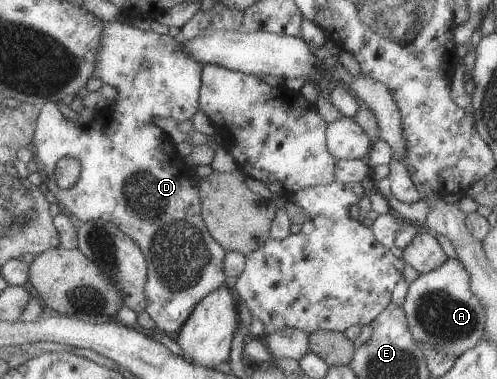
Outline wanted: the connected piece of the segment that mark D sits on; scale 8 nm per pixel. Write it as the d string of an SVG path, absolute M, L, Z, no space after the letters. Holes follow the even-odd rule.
M120 20L105 21L102 24L100 32L98 49L96 50L93 59L93 78L99 78L103 84L109 84L116 89L116 96L114 97L114 104L110 107L96 110L93 119L80 126L75 126L74 122L70 120L64 120L55 103L43 103L42 107L38 109L38 115L36 118L36 125L34 128L34 135L32 143L35 144L35 152L37 152L35 158L36 163L43 164L43 169L49 178L45 184L42 184L43 190L49 190L54 194L56 200L59 200L63 206L71 213L71 217L74 220L82 223L88 220L101 219L108 223L114 224L121 232L124 232L135 244L141 249L146 262L146 283L144 286L144 295L146 296L146 307L144 311L147 312L149 318L153 320L157 331L170 337L177 336L181 325L187 320L187 317L193 312L195 305L214 288L217 288L221 283L228 282L223 272L223 257L226 253L221 245L213 240L213 237L209 234L209 231L205 228L200 213L200 196L198 195L198 185L193 184L193 170L187 169L182 161L182 157L174 150L174 142L171 140L170 134L165 133L162 129L159 129L153 124L153 116L159 116L159 118L167 118L175 120L178 124L184 120L191 119L193 114L198 110L198 90L200 87L200 74L202 71L202 64L198 63L191 55L186 53L183 42L178 37L171 37L170 35L159 35L154 31L142 31L135 26L125 25ZM62 156L72 156L80 162L80 174L77 182L71 188L60 189L55 185L53 180L52 169L55 168L55 163Z

